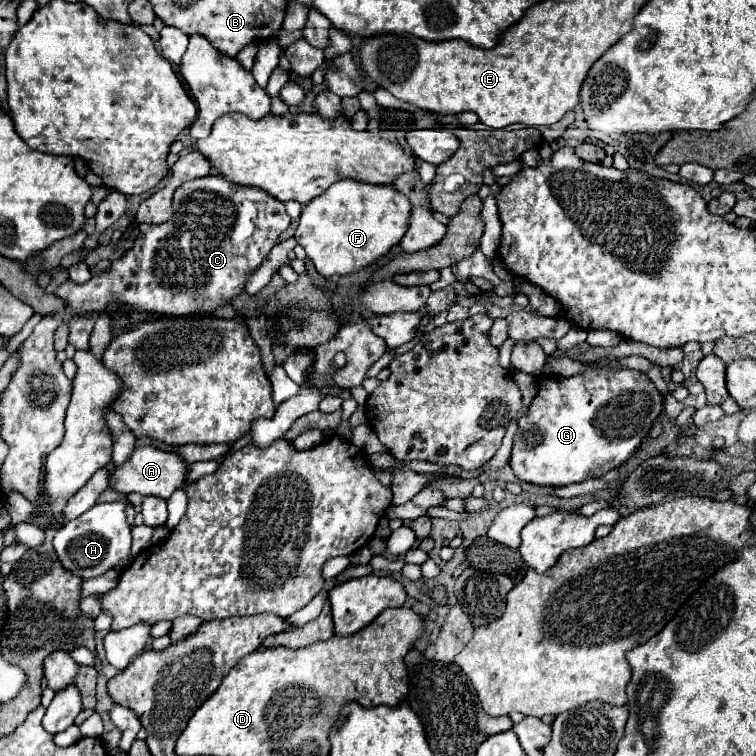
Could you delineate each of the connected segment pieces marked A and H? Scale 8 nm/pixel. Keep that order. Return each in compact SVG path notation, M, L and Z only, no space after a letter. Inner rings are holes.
M138 445L134 447L132 455L110 473L110 487L124 495L140 493L140 495L156 495L156 497L168 499L184 483L184 471L188 471L188 465L180 463L176 455L164 453L156 447Z
M126 501L118 503L98 503L80 517L68 521L64 527L56 531L54 537L54 551L58 555L58 561L62 567L74 575L78 575L82 581L94 579L104 575L106 571L120 569L122 563L130 557L130 525L126 521Z

